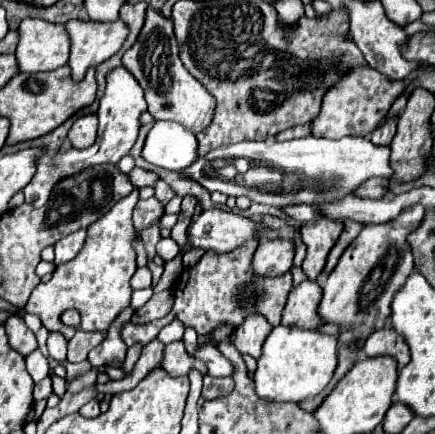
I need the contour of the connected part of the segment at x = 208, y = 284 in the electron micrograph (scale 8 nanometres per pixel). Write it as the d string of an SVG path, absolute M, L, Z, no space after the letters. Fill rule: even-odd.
M250 240L250 244L244 244L242 248L238 248L234 252L224 252L224 254L206 252L194 268L184 270L182 278L178 278L174 282L174 288L172 288L174 306L166 318L154 320L146 326L136 326L136 324L128 322L122 328L122 338L124 338L126 346L128 348L134 344L146 346L172 320L180 320L184 326L192 326L198 334L212 334L222 324L238 328L238 324L242 324L242 320L250 314L260 314L272 326L278 326L286 298L292 290L292 274L286 272L276 278L256 276L256 272L252 270L255 250L256 244L254 244L254 240Z

